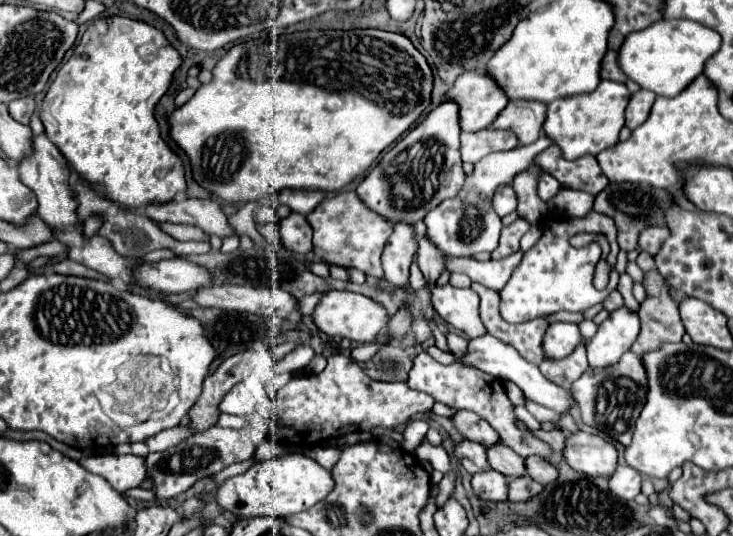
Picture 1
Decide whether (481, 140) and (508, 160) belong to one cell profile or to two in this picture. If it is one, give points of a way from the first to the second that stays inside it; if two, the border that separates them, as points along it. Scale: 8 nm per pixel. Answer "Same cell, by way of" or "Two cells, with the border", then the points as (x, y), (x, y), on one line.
Two cells, with the border (474, 164), (490, 153), (515, 149), (520, 146)

